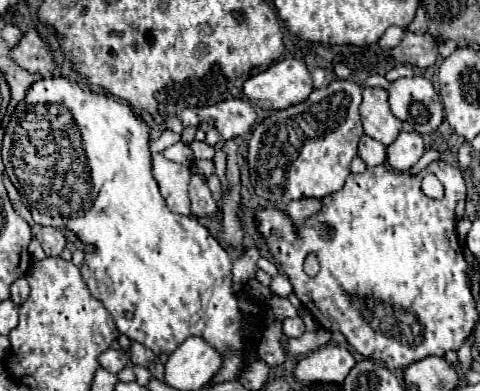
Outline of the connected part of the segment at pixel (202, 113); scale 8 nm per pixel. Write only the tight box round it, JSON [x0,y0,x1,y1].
[178,100,256,140]

